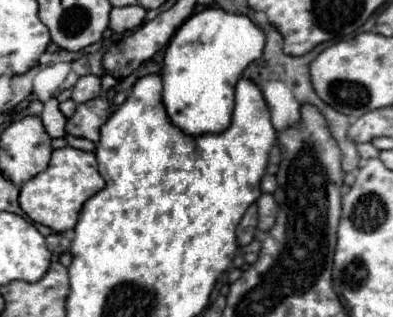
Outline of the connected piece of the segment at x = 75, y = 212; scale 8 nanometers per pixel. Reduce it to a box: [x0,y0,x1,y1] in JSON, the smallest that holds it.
[19,146,105,232]

